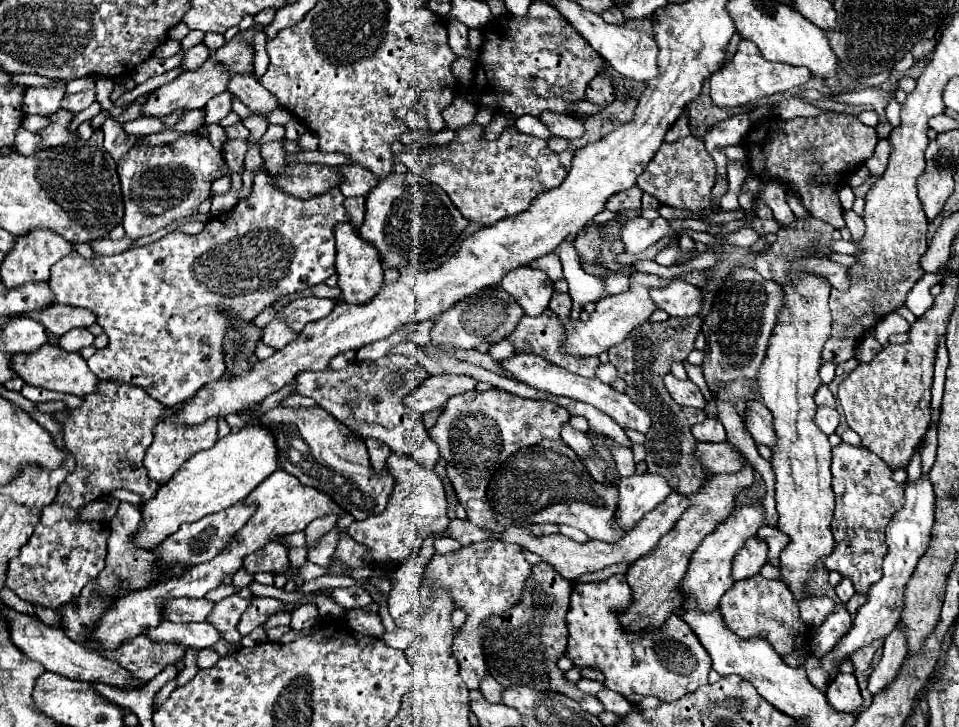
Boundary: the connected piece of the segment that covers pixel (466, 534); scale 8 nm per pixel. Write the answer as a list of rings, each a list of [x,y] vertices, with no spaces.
[[[452,519],[450,521],[450,527],[446,529],[448,537],[460,541],[462,545],[470,545],[470,543],[476,543],[476,541],[486,541],[486,539],[492,539],[484,529],[476,527],[474,523],[470,523],[468,519],[462,521],[462,519]]]

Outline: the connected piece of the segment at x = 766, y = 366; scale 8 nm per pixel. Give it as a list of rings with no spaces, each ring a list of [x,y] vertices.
[[[792,275],[792,283],[782,285],[784,307],[780,307],[780,315],[776,315],[776,327],[770,335],[764,363],[756,375],[760,399],[774,415],[776,445],[772,447],[770,463],[776,475],[776,509],[780,515],[778,529],[790,537],[790,545],[780,555],[780,561],[782,561],[780,573],[782,573],[782,581],[794,593],[796,601],[806,597],[804,587],[806,587],[806,577],[812,573],[812,563],[822,561],[834,549],[834,537],[830,531],[830,521],[834,513],[834,491],[830,481],[830,443],[828,443],[828,437],[814,425],[814,415],[818,409],[814,403],[814,393],[822,385],[822,379],[818,375],[820,357],[832,325],[832,317],[828,309],[830,289],[832,285],[826,279],[820,279],[820,275],[798,275],[798,277]]]

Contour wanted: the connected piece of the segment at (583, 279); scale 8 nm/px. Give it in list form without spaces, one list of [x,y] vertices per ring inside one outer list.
[[[564,239],[564,243],[554,251],[564,267],[564,279],[568,281],[568,293],[572,297],[572,319],[580,319],[580,313],[586,303],[594,303],[604,295],[604,281],[596,279],[582,271],[578,253],[572,247],[572,241]]]

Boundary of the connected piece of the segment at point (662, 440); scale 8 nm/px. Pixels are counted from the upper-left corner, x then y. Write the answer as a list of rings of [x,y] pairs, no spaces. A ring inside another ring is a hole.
[[[676,317],[676,319],[666,319],[662,323],[642,323],[640,327],[636,327],[628,339],[624,339],[622,343],[618,343],[616,347],[608,349],[610,355],[610,363],[616,367],[618,377],[626,381],[626,395],[644,411],[650,413],[652,417],[652,429],[646,433],[646,465],[648,471],[654,475],[660,475],[664,479],[668,479],[668,485],[672,487],[672,491],[680,493],[680,495],[692,495],[692,491],[700,491],[700,487],[704,487],[704,475],[710,475],[710,471],[704,471],[704,467],[700,467],[700,463],[696,463],[696,457],[692,455],[692,451],[696,449],[696,439],[690,433],[690,427],[704,421],[706,413],[702,409],[690,409],[690,407],[680,407],[674,403],[674,399],[668,395],[666,387],[664,387],[664,375],[670,373],[670,365],[676,361],[686,361],[688,353],[694,349],[694,337],[700,333],[700,325],[702,319],[696,317]]]

